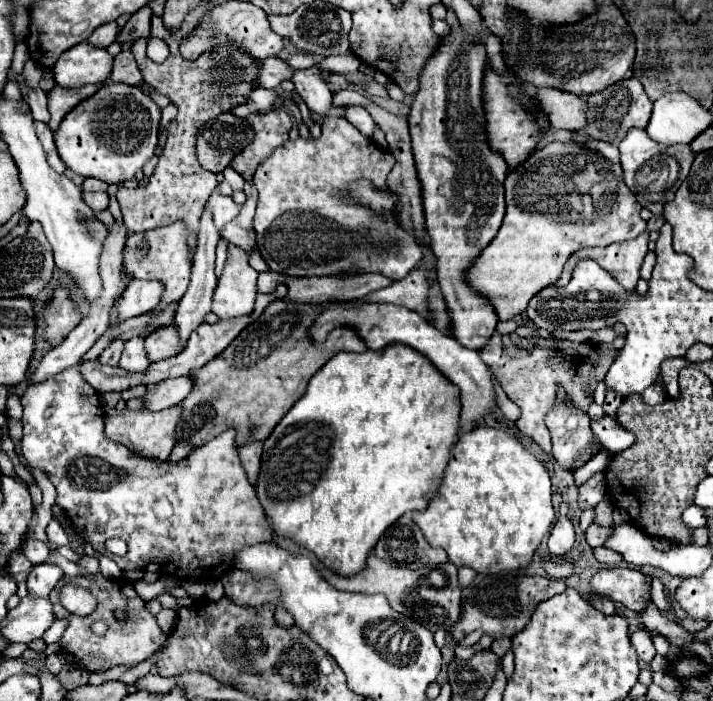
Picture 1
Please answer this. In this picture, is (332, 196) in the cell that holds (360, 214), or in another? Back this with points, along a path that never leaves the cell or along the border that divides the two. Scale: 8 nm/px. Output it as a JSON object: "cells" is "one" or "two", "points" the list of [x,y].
{"cells":"one","points":[[345,209]]}

